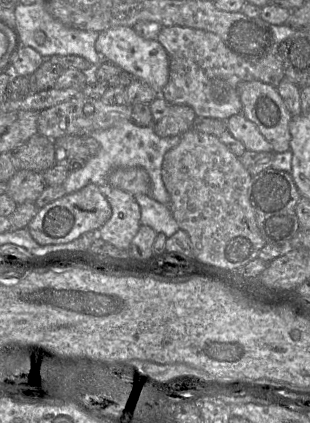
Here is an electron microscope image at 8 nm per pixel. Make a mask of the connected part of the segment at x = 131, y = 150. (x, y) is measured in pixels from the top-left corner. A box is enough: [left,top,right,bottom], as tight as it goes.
[63,120,181,205]

